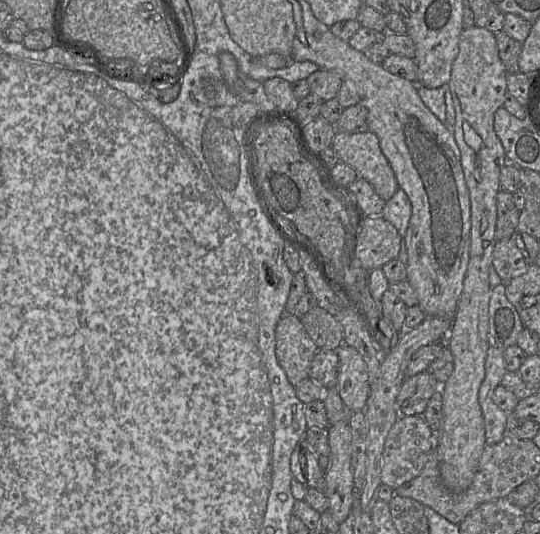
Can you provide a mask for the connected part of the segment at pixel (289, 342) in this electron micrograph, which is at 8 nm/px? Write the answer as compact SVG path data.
M284 314L275 331L276 355L289 382L296 386L309 378L309 367L319 349L299 317Z

